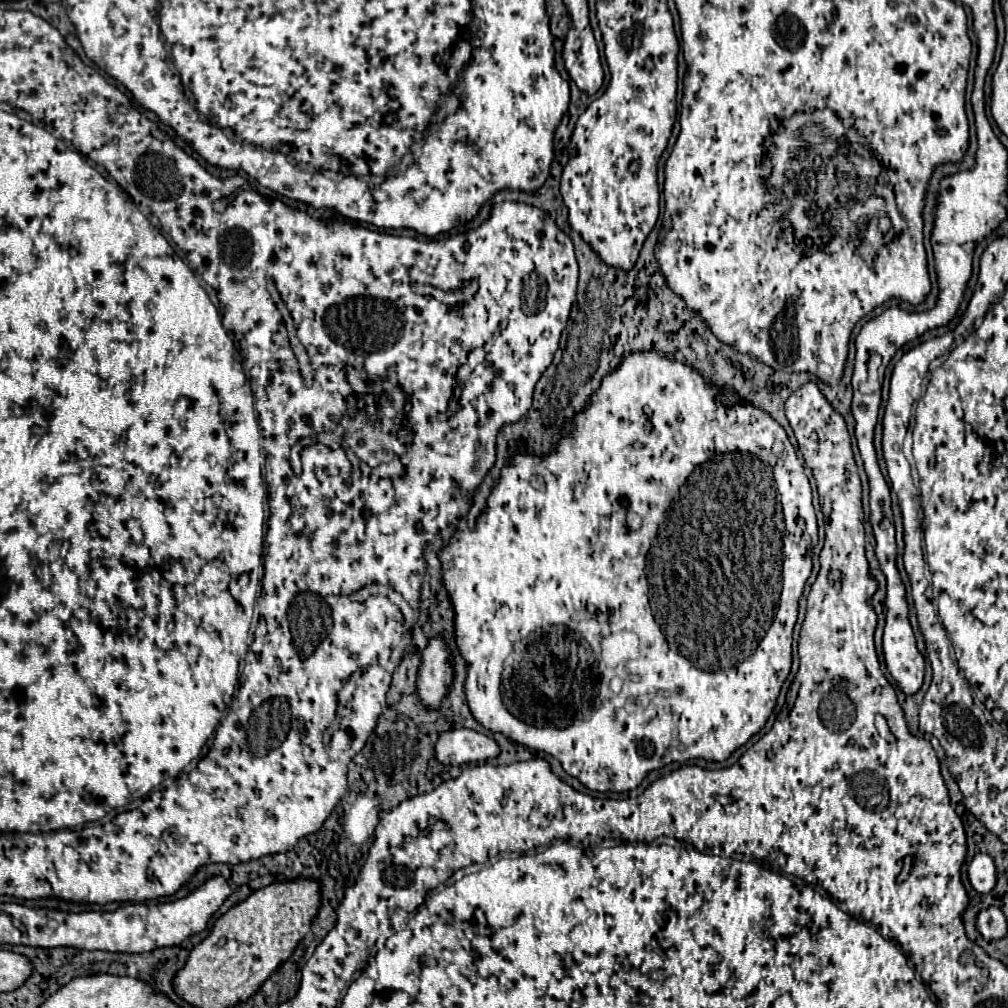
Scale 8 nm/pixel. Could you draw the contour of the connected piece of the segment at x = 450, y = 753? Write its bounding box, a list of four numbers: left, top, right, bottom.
[436,729,500,765]

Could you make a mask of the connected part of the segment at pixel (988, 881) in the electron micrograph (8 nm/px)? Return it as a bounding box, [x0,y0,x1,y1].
[968,853,996,893]

